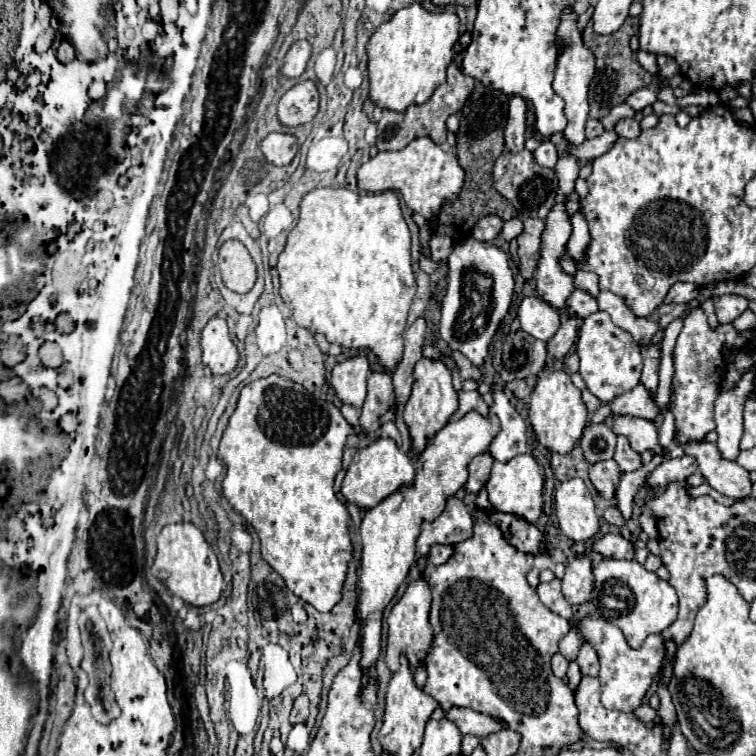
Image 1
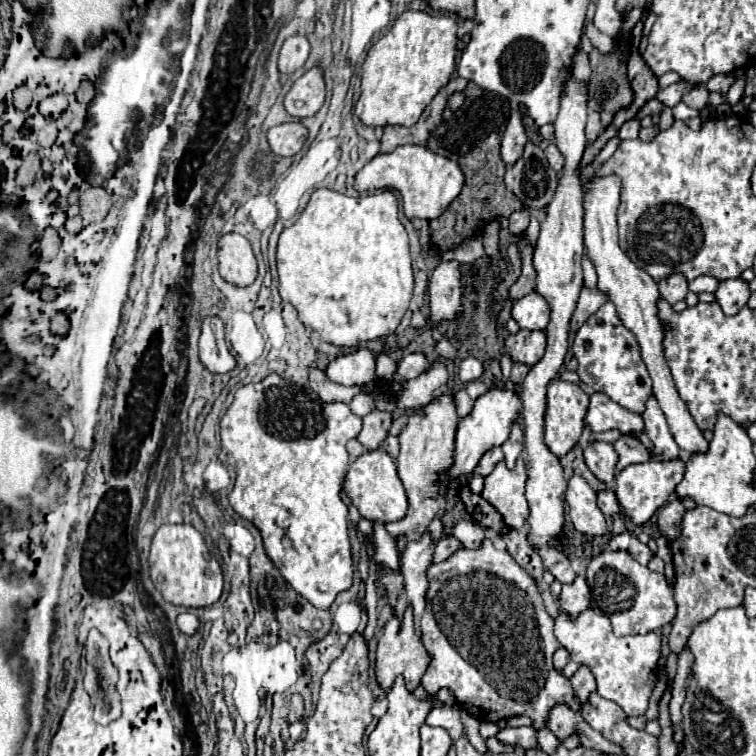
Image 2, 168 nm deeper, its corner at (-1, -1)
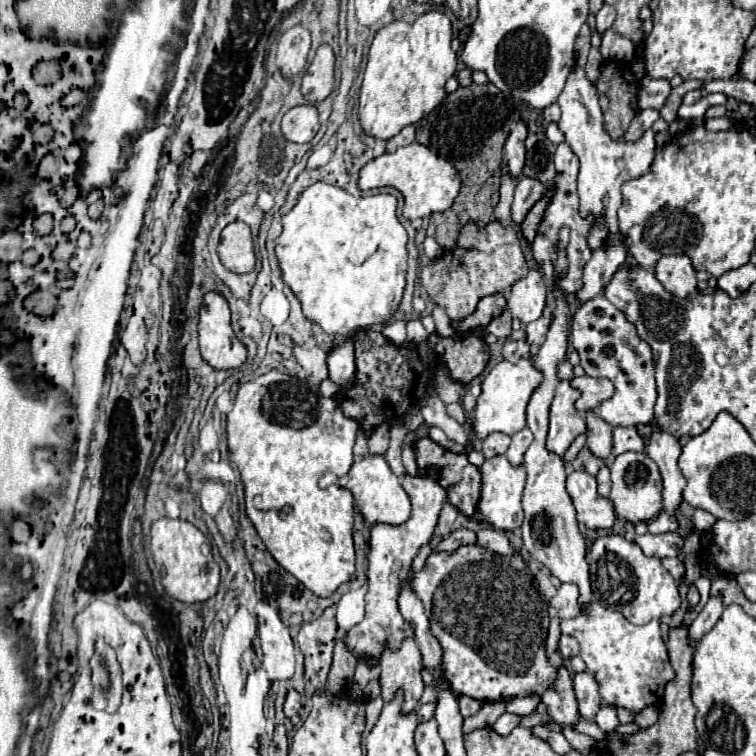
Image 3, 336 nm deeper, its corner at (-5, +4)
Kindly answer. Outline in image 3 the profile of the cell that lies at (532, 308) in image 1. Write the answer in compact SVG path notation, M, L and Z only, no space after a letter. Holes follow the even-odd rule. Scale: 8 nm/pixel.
M529 269L527 277L519 279L507 295L507 307L521 323L537 321L547 305L547 287L539 269Z

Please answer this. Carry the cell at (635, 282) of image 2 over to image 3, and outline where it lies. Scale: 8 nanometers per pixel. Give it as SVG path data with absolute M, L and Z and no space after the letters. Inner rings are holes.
M575 67L567 77L565 89L561 91L557 103L561 107L561 121L557 125L573 153L579 157L577 191L581 199L581 215L591 215L593 223L603 223L607 225L609 233L619 233L617 209L621 205L621 185L631 177L639 177L649 171L655 155L655 133L653 129L647 129L637 143L619 143L611 139L603 129L603 113L597 103L597 89L587 79L583 67Z

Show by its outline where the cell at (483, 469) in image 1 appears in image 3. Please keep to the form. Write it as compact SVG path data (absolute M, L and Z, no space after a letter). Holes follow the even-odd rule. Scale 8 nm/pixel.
M491 433L485 441L483 441L483 455L487 459L495 457L495 455L501 455L509 449L509 441L511 437L505 435L505 433Z

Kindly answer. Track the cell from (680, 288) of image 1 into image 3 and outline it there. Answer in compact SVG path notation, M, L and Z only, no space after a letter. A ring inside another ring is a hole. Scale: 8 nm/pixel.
M687 255L661 257L655 269L655 277L675 297L689 297L697 291L695 269L691 267L691 259Z

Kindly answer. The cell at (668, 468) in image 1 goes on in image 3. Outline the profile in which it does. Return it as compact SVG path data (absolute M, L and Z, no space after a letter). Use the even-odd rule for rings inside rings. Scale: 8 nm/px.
M623 453L615 457L611 465L611 495L609 499L615 505L617 517L623 517L631 523L641 523L657 517L657 513L663 509L663 483L661 483L661 473L657 463L647 455L647 453Z

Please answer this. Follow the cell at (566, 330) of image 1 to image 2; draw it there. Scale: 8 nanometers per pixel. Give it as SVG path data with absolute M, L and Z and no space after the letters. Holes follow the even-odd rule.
M583 286L581 288L581 294L579 294L579 300L577 300L577 308L573 312L573 318L571 318L571 334L577 332L581 328L581 324L601 308L601 304L607 302L607 294L601 292L599 288L587 288Z

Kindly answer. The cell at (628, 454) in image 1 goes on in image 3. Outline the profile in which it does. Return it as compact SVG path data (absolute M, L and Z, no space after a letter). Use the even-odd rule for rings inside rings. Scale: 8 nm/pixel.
M615 427L613 429L613 455L627 451L645 451L645 441L635 427Z

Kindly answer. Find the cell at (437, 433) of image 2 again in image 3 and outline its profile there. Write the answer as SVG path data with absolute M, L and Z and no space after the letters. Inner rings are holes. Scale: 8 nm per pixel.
M429 467L425 475L409 475L405 473L401 477L401 485L407 491L413 511L409 521L401 525L387 525L387 523L377 523L371 527L371 539L369 539L369 589L367 589L367 613L361 623L357 623L349 633L347 633L347 647L355 653L355 657L363 657L369 663L373 663L373 655L381 655L385 643L397 651L401 647L401 641L409 635L413 635L411 625L401 617L399 611L399 585L407 577L407 571L411 567L411 561L419 553L421 545L431 541L431 535L435 531L439 513L443 509L443 503L447 501L447 493L439 483L439 473L441 469Z

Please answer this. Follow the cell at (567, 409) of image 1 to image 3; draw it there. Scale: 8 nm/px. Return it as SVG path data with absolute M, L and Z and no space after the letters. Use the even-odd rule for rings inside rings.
M561 381L555 389L549 415L547 449L557 455L563 455L575 441L575 437L585 433L587 429L585 419L575 409L577 397L581 397L581 393L577 393L577 389L573 389L569 381Z

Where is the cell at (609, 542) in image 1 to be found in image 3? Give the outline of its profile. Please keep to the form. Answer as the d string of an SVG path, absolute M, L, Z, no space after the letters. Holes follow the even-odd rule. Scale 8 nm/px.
M663 533L663 535L637 535L635 543L643 549L645 555L655 555L659 559L663 557L677 557L679 549L683 547L683 537L677 533Z

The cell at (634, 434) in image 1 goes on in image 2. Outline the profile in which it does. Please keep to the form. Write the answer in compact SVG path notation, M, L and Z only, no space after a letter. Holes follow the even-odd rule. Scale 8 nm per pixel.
M595 392L589 396L589 408L585 414L585 424L591 432L605 432L605 430L621 430L625 434L643 432L643 418L631 414L629 410L617 406L607 394Z

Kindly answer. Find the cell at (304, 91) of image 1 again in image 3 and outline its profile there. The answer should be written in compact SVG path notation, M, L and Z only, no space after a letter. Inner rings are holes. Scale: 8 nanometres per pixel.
M321 45L315 53L313 63L307 67L301 79L301 93L305 101L319 103L333 91L333 85L335 85L333 69L335 69L335 55L331 47Z

